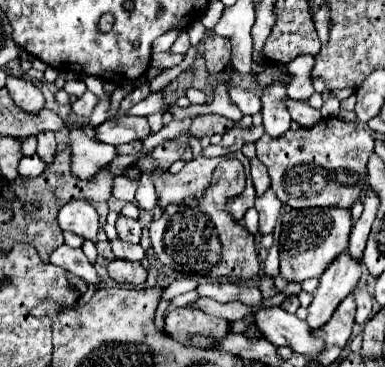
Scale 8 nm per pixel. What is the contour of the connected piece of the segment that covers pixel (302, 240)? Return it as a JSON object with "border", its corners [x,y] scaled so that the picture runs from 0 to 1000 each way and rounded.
{"border":[[[797,567],[797,572],[745,572],[735,583],[735,627],[725,649],[725,752],[740,768],[787,768],[797,757],[829,757],[875,692],[896,687],[912,632],[912,578],[891,567]]]}

